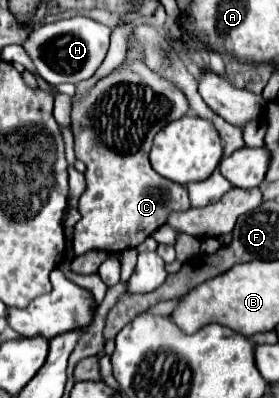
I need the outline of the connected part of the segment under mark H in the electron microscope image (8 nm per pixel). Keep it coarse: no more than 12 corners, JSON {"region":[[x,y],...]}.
{"region":[[74,16],[24,42],[48,84],[78,84],[102,64],[110,28]]}

